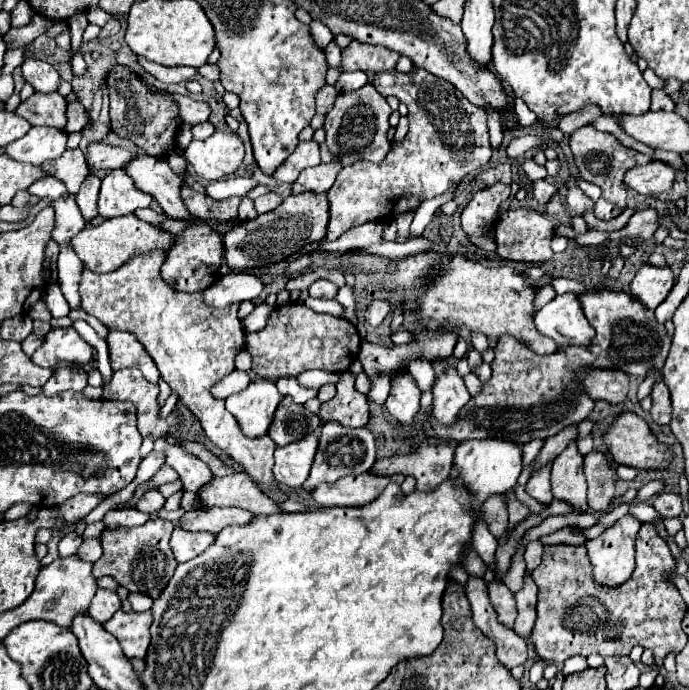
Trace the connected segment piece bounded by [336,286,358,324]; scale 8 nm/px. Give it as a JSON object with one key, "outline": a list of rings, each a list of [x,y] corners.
{"outline":[[[344,286],[344,288],[340,288],[338,290],[338,294],[336,294],[336,300],[344,306],[344,310],[346,310],[346,318],[350,320],[352,318],[352,322],[356,324],[358,322],[358,318],[356,318],[356,300],[354,300],[354,288],[350,288],[350,286]]]}

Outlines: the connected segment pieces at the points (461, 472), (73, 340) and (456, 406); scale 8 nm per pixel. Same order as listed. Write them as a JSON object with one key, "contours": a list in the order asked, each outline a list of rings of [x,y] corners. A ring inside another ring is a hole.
{"contours":[[[[494,438],[466,440],[460,442],[454,452],[454,470],[458,472],[458,478],[468,488],[472,498],[486,500],[494,492],[506,492],[516,486],[516,480],[522,470],[522,450],[516,444]]],[[[52,328],[44,344],[32,354],[32,362],[38,366],[58,366],[64,362],[78,362],[78,364],[88,364],[92,360],[92,346],[80,338],[80,334],[74,328]],[[66,356],[74,356],[66,360]]],[[[454,368],[446,370],[446,374],[436,378],[432,394],[434,394],[432,414],[444,426],[456,424],[460,418],[462,406],[466,406],[466,402],[470,400],[464,380],[458,376],[458,372]]]]}

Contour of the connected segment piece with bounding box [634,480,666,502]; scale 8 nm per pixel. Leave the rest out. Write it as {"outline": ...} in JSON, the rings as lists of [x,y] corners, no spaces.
{"outline":[[[652,480],[652,482],[644,484],[644,486],[638,490],[638,496],[636,496],[634,500],[636,500],[636,502],[646,502],[646,500],[650,500],[652,496],[660,494],[660,492],[664,490],[664,486],[666,486],[664,480]]]}

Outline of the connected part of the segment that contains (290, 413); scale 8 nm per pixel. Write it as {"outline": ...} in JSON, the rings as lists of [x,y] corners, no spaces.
{"outline":[[[286,396],[276,410],[268,436],[278,446],[286,446],[290,442],[298,442],[304,436],[316,432],[318,426],[320,426],[320,418],[316,414],[308,412],[302,404],[294,404],[290,396]]]}

